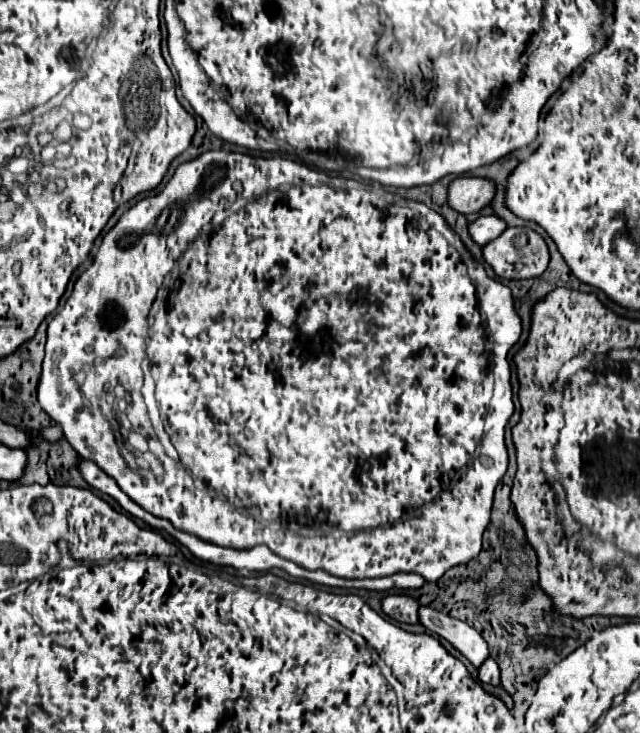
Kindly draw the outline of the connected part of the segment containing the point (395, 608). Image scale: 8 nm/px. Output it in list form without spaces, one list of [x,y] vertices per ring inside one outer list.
[[[386,595],[382,611],[398,623],[418,623],[418,601],[410,595]]]

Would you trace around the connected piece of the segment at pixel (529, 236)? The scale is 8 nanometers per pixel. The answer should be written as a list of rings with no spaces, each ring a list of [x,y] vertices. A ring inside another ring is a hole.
[[[508,227],[502,235],[498,235],[494,241],[482,247],[482,255],[484,261],[494,269],[494,273],[504,279],[538,277],[540,273],[544,273],[550,259],[544,239],[538,233],[534,233],[530,227]]]

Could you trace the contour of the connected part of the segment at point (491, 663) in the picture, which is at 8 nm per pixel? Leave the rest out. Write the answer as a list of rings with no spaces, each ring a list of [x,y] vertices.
[[[488,657],[482,667],[478,669],[478,677],[482,683],[492,683],[492,685],[500,685],[500,669],[498,669],[498,663]]]

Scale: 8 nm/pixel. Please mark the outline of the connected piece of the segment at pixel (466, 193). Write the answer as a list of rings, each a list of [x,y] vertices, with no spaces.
[[[456,177],[448,185],[448,205],[458,213],[476,213],[494,197],[494,183],[478,177]]]

